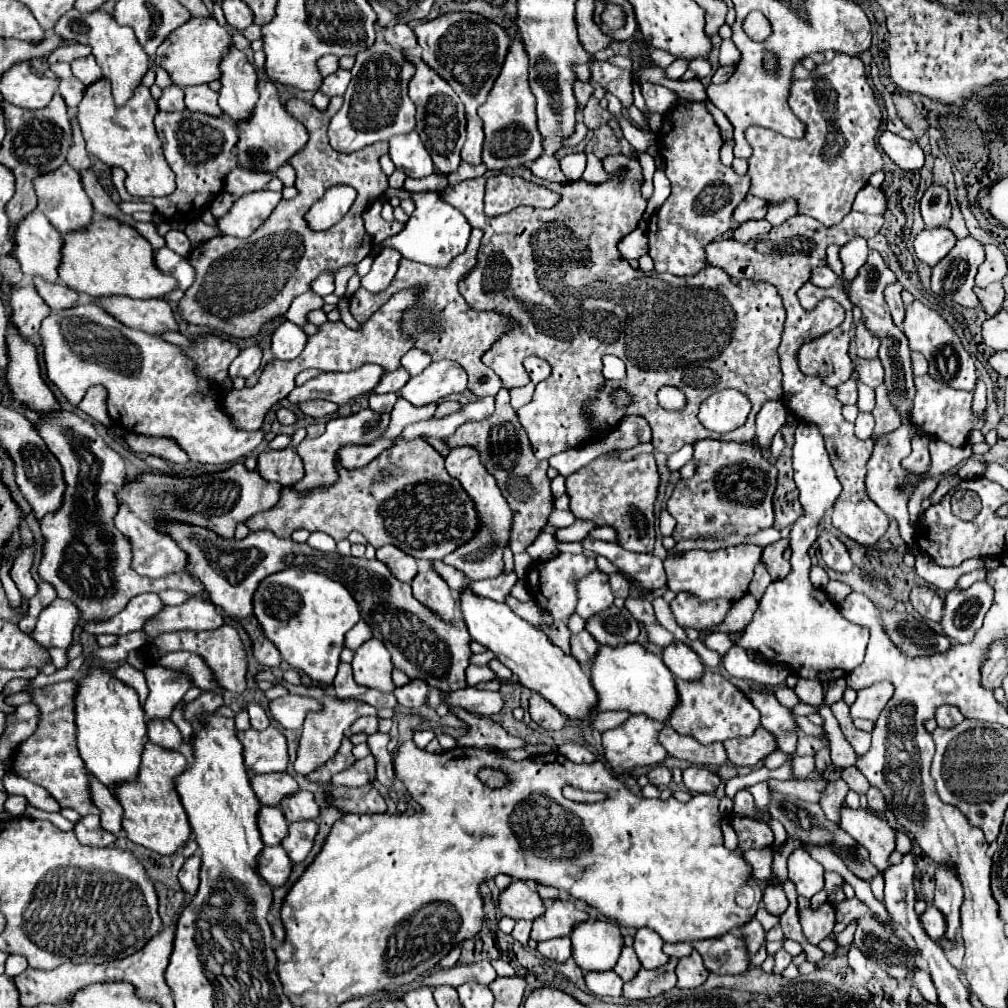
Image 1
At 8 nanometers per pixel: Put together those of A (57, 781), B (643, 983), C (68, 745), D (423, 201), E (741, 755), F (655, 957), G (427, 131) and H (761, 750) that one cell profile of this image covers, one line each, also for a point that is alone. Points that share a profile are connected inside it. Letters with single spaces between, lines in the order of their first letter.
A C
B
D
E H
F
G

